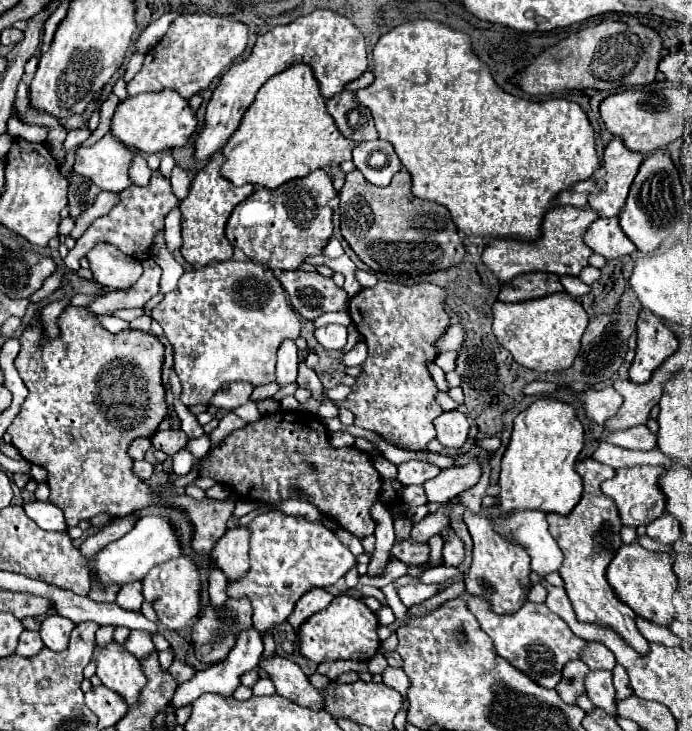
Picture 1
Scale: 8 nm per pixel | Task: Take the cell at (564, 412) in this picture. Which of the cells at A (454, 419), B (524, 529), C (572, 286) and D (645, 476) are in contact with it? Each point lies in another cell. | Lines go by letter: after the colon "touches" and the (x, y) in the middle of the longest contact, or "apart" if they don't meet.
A: apart
B: touches (529, 510)
C: apart
D: apart

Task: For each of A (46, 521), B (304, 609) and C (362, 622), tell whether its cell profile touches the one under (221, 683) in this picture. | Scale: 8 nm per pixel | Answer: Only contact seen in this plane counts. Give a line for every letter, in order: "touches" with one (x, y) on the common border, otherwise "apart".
A: apart
B: apart
C: apart

